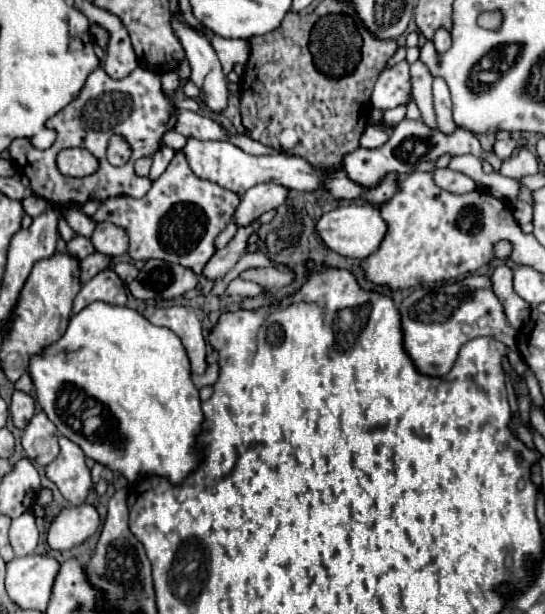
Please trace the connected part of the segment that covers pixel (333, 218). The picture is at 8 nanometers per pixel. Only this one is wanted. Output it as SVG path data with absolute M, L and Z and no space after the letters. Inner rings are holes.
M349 204L349 206L341 206L341 208L335 208L327 214L323 214L317 222L317 232L319 236L323 238L323 242L339 252L341 256L349 256L349 258L367 258L371 256L381 240L385 238L385 232L387 232L387 224L385 220L381 218L379 210L375 206L369 206L369 204Z

